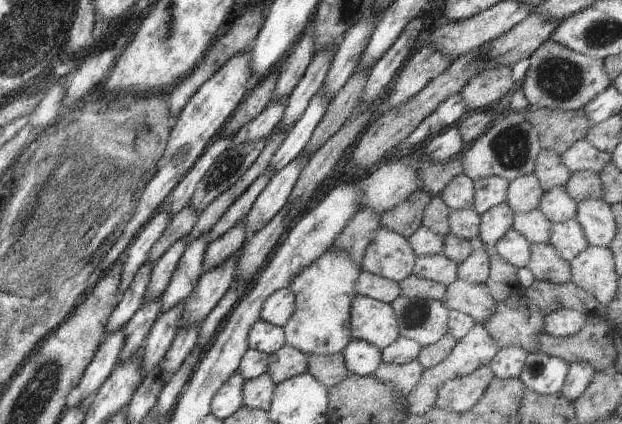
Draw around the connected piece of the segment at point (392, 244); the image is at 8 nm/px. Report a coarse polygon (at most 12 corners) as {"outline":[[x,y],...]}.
{"outline":[[380,227],[361,269],[400,282],[416,255],[407,238]]}

